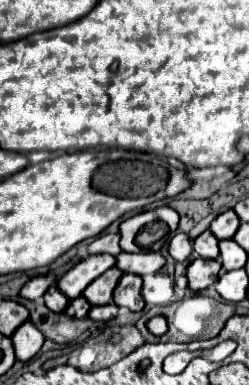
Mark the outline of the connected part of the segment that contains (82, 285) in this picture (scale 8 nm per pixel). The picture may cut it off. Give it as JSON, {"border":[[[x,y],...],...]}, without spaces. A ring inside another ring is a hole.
{"border":[[[98,254],[98,256],[88,256],[84,260],[80,260],[72,270],[68,270],[60,280],[58,280],[58,288],[60,292],[64,292],[70,300],[82,296],[82,292],[98,278],[102,276],[108,268],[112,268],[116,264],[116,256],[112,254]]]}

